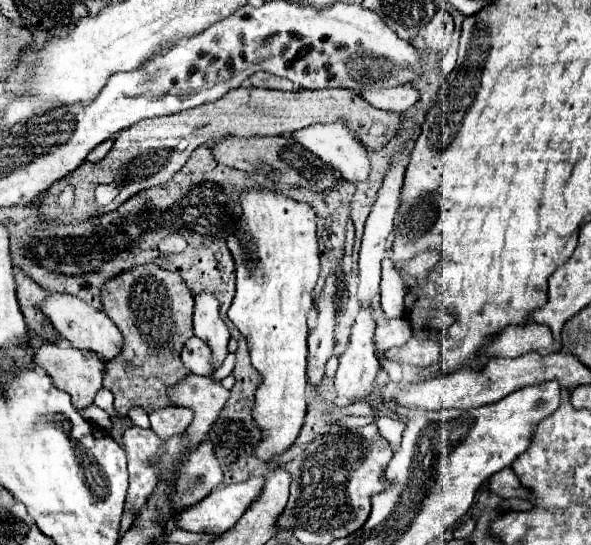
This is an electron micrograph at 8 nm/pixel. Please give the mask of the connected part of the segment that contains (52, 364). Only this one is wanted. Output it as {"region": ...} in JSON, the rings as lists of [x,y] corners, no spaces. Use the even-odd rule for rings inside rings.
{"region":[[[44,342],[34,352],[34,362],[36,362],[36,366],[40,366],[52,378],[52,384],[56,388],[70,394],[72,404],[78,410],[84,408],[84,406],[90,406],[94,402],[96,392],[102,388],[102,358],[96,352],[76,350],[72,346],[58,346],[58,344]]]}

